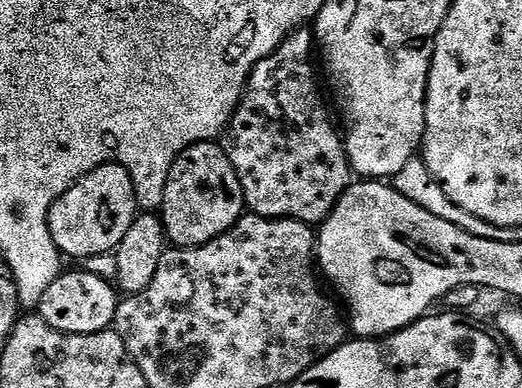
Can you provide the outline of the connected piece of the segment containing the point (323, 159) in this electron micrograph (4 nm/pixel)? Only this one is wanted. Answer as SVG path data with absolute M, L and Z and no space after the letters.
M300 27L287 34L269 56L251 68L239 97L239 106L227 123L221 144L241 183L243 204L254 216L289 217L292 221L303 221L315 227L326 221L335 209L339 196L352 184L353 174L347 161L344 138L323 106L323 97L315 82L315 69L311 66L311 53L313 57L312 30Z

